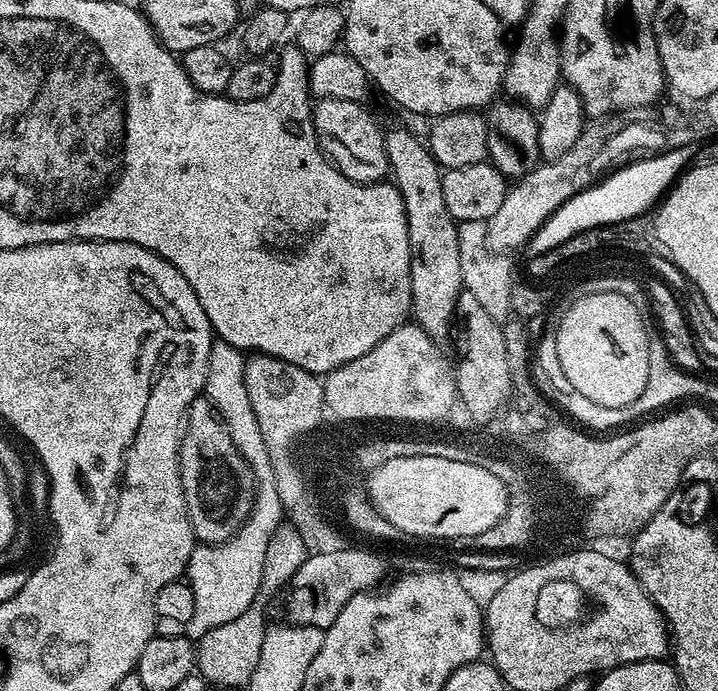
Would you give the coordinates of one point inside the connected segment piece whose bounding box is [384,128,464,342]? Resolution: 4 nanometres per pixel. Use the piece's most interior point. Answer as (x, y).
(435, 270)

